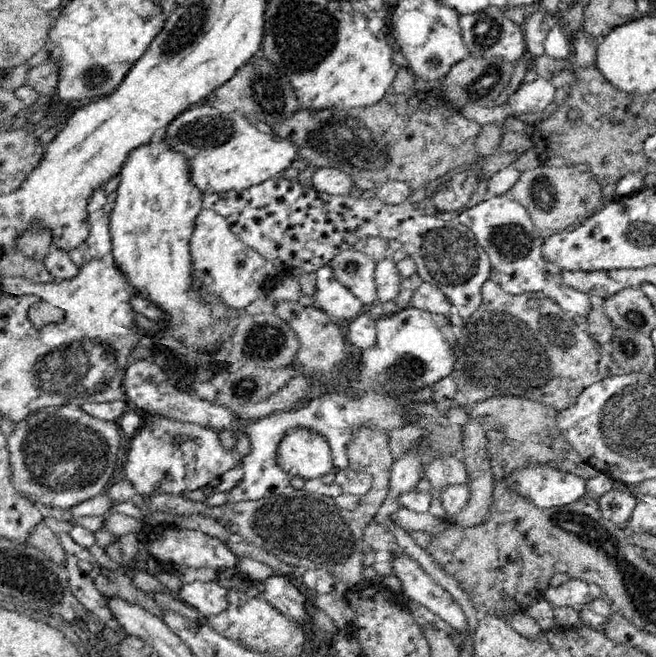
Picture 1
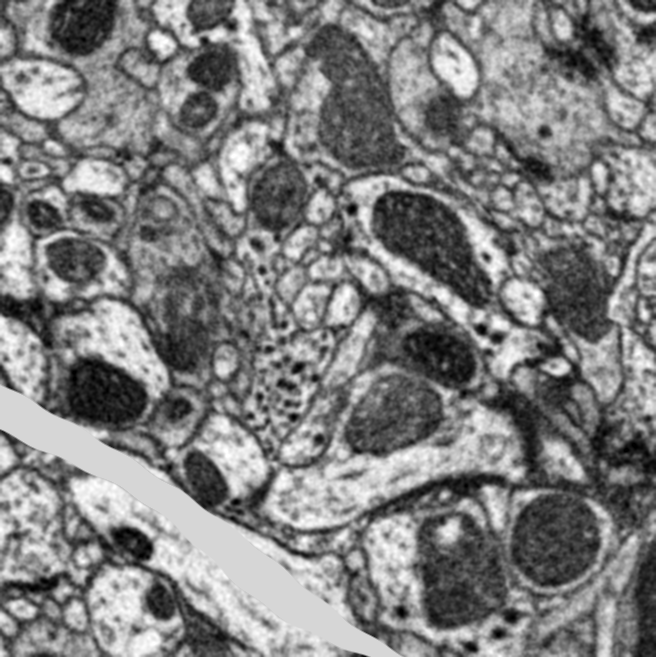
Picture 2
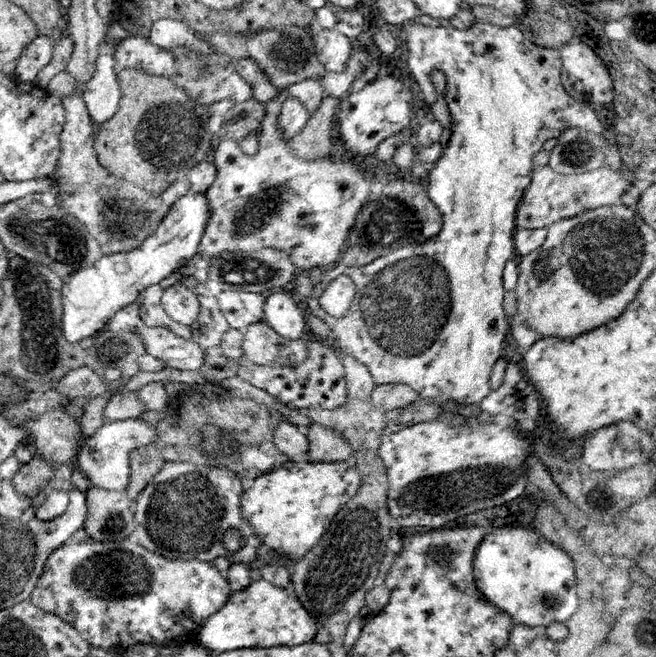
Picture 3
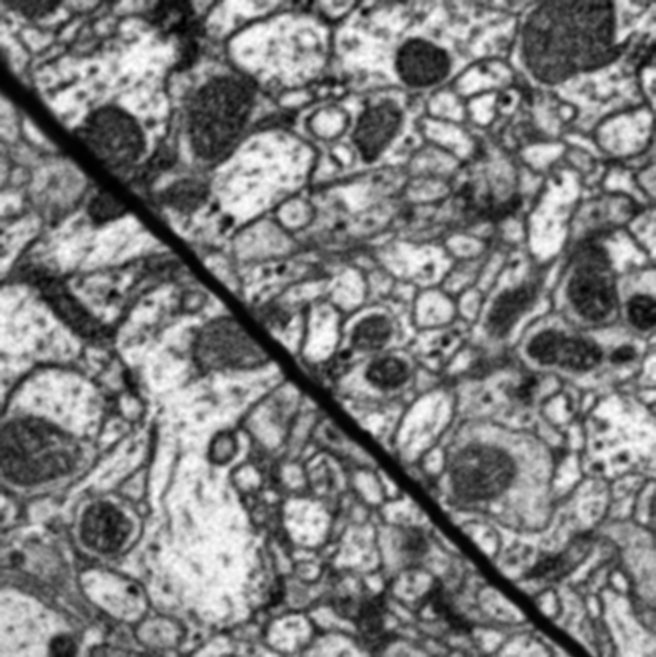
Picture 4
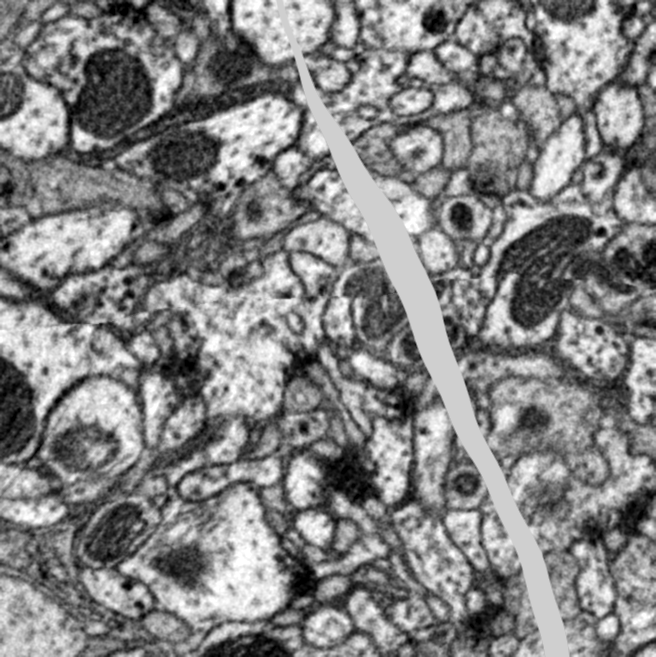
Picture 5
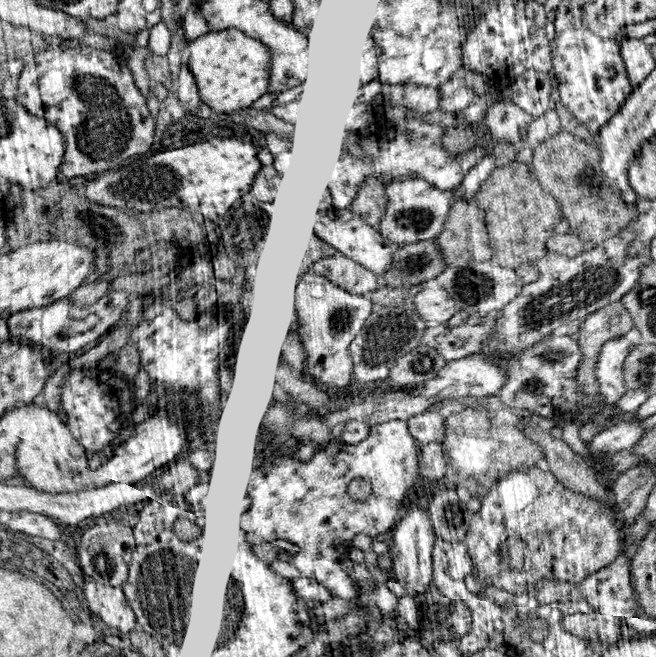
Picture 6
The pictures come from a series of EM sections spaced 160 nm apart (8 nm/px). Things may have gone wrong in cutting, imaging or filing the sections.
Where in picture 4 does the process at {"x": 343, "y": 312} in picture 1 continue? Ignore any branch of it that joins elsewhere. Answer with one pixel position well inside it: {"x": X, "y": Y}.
{"x": 324, "y": 322}

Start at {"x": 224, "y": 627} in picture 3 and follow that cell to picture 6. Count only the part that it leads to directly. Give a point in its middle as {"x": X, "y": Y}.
{"x": 228, "y": 70}

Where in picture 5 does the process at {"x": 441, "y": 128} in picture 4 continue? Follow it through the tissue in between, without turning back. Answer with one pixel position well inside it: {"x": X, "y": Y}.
{"x": 426, "y": 66}

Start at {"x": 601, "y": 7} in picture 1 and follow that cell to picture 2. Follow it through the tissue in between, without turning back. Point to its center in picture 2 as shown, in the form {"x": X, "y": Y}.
{"x": 0, "y": 107}

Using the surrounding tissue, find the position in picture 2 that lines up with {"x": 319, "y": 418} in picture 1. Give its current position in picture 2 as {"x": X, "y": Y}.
{"x": 464, "y": 295}

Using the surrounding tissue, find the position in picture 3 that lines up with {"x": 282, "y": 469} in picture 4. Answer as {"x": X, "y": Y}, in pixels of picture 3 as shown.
{"x": 401, "y": 152}

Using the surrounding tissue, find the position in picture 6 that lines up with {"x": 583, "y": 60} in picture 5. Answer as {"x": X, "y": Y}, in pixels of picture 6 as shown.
{"x": 598, "y": 92}

